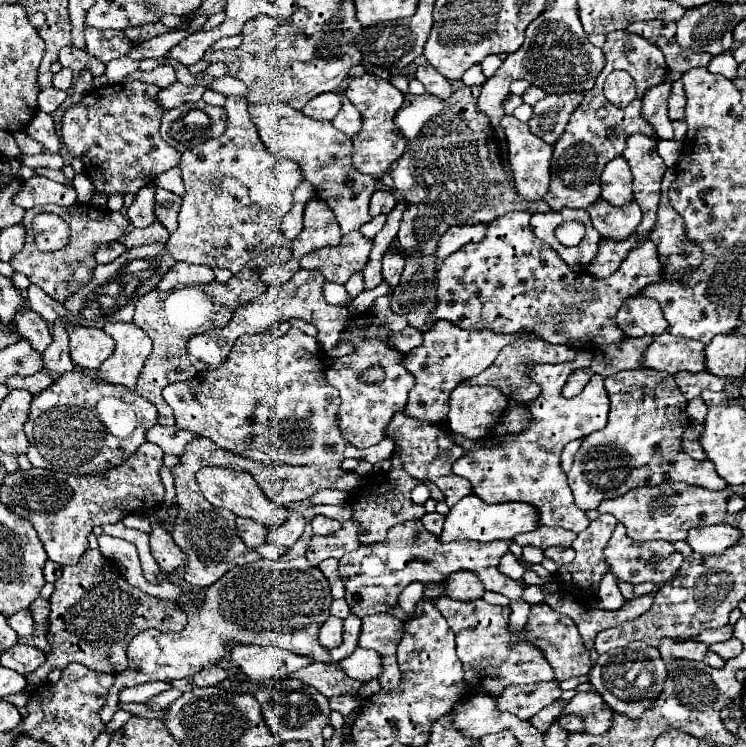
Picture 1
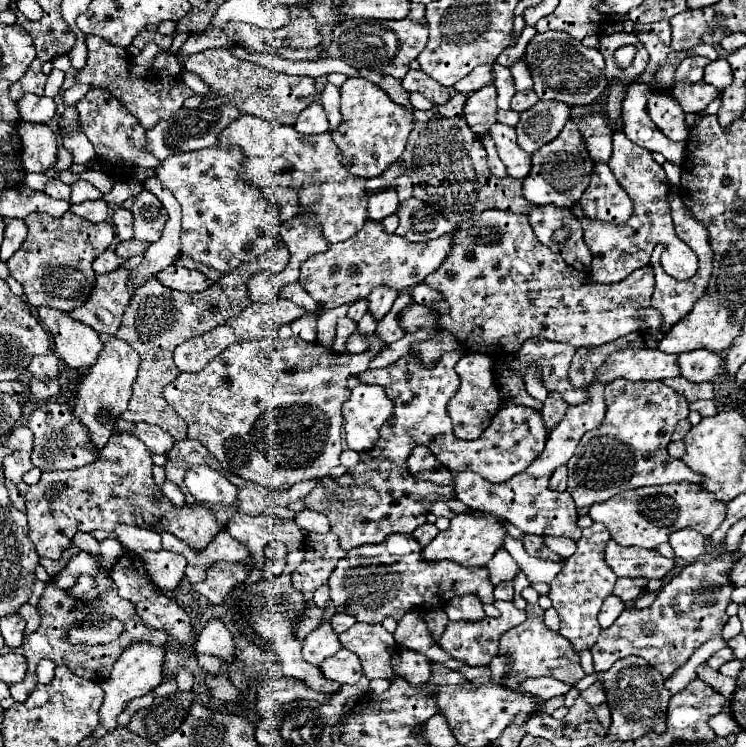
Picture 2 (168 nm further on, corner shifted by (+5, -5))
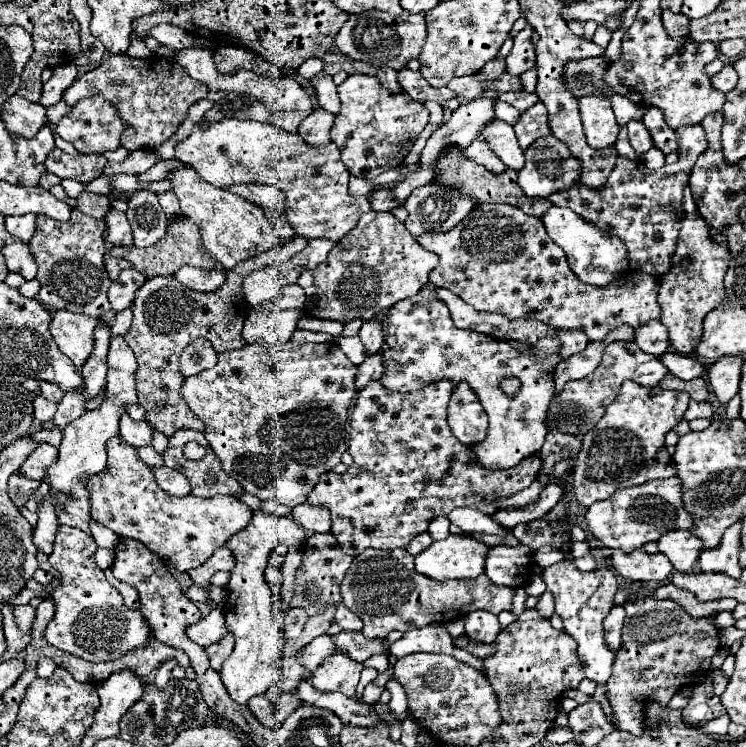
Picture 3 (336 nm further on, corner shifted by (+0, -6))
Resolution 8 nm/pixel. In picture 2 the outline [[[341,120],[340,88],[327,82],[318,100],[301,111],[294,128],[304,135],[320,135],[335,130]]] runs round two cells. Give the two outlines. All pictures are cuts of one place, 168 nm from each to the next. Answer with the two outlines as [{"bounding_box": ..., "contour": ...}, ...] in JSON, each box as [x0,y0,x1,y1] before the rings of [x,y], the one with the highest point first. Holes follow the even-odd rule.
[{"bounding_box":[318,82,341,130],"contour":[[[327,82],[319,89],[318,101],[328,117],[330,130],[335,130],[341,123],[340,88]]]},{"bounding_box":[294,100,330,135],"contour":[[[318,100],[301,111],[294,128],[295,131],[304,135],[320,135],[330,132],[328,117]]]}]

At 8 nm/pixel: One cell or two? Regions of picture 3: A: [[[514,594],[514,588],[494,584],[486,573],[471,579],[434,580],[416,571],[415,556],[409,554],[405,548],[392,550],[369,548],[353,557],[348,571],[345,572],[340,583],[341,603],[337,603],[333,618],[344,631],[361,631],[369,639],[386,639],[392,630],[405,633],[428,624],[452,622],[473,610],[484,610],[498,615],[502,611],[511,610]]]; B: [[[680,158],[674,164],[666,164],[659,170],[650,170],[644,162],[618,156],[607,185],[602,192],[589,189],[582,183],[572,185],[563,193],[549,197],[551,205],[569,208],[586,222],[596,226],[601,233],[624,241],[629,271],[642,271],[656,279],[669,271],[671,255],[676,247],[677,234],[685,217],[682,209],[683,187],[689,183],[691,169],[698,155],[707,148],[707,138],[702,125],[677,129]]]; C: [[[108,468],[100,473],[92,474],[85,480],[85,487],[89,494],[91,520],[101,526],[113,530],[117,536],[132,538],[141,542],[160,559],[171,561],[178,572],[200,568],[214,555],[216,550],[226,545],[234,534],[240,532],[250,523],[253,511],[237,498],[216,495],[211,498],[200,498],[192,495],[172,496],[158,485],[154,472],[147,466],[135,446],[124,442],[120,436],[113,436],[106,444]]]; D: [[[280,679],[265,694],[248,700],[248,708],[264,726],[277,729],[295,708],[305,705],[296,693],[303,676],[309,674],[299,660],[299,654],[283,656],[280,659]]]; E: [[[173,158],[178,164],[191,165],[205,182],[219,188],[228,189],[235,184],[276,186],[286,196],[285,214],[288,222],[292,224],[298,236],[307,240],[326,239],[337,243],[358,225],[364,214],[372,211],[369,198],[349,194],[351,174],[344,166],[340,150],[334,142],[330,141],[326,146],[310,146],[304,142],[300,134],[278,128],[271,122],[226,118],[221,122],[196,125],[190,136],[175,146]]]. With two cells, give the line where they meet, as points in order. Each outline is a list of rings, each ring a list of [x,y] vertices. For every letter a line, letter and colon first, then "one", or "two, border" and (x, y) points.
A: two, border (341, 603), (359, 618), (362, 623), (361, 631)
B: one
C: one
D: two, border (295, 692), (293, 690), (283, 691), (275, 699), (264, 695)
E: one

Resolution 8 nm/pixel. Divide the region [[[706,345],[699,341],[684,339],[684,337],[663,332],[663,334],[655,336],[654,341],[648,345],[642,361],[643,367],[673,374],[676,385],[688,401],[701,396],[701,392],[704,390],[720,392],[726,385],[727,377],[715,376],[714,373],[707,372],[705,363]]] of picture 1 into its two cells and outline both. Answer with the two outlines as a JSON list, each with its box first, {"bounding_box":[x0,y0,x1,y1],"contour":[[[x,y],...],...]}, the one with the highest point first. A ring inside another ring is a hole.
[{"bounding_box":[642,332,706,375],"contour":[[[663,332],[655,336],[654,341],[648,345],[642,361],[643,367],[666,371],[673,375],[681,371],[705,372],[706,345]]]},{"bounding_box":[674,371,727,401],"contour":[[[681,371],[677,372],[674,378],[676,385],[688,401],[701,396],[704,390],[720,392],[724,389],[727,380],[727,377],[715,376],[714,373],[707,371],[697,373]]]}]

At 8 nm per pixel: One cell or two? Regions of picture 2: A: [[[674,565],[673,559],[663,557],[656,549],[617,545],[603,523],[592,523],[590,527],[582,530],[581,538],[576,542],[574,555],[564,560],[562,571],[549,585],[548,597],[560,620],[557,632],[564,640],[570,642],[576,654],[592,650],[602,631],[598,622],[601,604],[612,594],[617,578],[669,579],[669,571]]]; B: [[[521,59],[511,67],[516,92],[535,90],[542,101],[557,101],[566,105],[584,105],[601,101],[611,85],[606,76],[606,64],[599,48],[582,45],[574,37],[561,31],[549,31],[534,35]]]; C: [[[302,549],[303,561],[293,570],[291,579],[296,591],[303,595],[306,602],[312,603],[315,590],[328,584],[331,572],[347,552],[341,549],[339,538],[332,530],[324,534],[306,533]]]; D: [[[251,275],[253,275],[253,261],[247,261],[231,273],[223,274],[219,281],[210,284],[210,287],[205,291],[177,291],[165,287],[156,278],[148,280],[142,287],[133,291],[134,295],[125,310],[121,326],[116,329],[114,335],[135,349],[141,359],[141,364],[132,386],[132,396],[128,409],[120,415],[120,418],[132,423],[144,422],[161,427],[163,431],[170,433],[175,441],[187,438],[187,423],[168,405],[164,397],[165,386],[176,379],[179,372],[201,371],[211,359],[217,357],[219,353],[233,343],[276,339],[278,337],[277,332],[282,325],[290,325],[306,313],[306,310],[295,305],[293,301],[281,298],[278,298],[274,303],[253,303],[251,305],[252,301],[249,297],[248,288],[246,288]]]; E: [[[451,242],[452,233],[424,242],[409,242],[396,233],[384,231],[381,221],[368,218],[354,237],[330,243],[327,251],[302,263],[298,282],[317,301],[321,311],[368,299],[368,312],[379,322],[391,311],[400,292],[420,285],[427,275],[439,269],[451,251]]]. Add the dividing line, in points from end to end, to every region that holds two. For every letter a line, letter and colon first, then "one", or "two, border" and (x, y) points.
A: two, border (611, 539), (604, 547), (604, 561), (617, 577)
B: two, border (525, 55), (533, 80), (533, 87)
C: one
D: two, border (250, 305), (225, 324), (184, 340), (172, 352), (172, 360), (179, 371)
E: two, border (399, 292), (394, 288), (380, 285), (371, 291), (368, 298)

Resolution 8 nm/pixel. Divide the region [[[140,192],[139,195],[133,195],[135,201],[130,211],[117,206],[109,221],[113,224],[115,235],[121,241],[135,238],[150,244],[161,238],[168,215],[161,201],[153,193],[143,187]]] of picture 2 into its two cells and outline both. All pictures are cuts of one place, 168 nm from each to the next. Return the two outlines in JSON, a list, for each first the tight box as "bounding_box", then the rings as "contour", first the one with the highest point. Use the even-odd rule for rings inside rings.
[{"bounding_box":[131,187,167,243],"contour":[[[141,187],[139,195],[135,193],[131,213],[133,215],[134,238],[154,243],[161,238],[163,226],[167,222],[167,211],[161,201]]]},{"bounding_box":[109,206,134,241],"contour":[[[117,206],[113,211],[113,217],[109,221],[113,224],[115,235],[121,241],[134,239],[133,215],[131,211],[123,209],[122,206]]]}]

